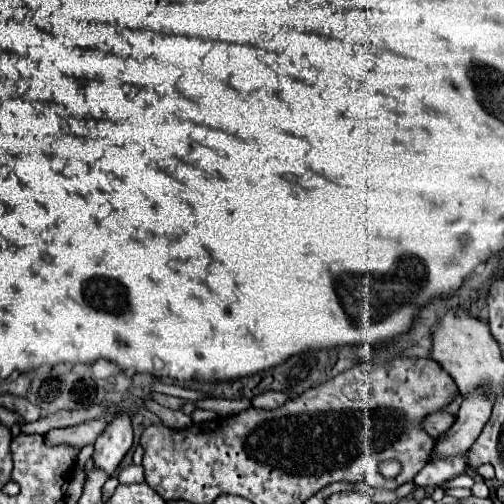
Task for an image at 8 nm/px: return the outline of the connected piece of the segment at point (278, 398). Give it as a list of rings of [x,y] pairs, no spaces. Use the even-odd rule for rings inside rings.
[[[269,391],[269,393],[263,393],[263,395],[257,395],[253,397],[253,407],[255,409],[277,409],[281,407],[289,397],[285,393],[279,393],[279,391]]]

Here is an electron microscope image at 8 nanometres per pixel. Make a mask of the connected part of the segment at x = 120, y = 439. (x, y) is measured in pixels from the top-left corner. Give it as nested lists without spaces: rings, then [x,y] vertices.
[[[129,411],[115,413],[115,419],[109,423],[109,427],[97,437],[95,441],[95,453],[93,453],[93,467],[105,471],[107,475],[113,475],[129,451],[133,443],[133,429],[129,421]]]

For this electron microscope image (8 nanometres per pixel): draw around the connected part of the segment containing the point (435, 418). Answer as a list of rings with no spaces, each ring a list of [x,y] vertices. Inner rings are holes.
[[[447,411],[433,413],[433,415],[429,415],[429,417],[425,419],[425,431],[427,431],[433,439],[437,439],[437,437],[445,435],[445,433],[451,429],[453,421],[455,421],[455,417],[449,415]]]

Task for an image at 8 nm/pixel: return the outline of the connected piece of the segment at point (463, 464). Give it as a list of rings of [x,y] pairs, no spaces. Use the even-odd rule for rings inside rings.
[[[467,453],[459,456],[449,457],[449,459],[433,459],[429,461],[417,475],[415,475],[415,485],[419,487],[437,487],[457,475],[464,473],[468,467]]]

